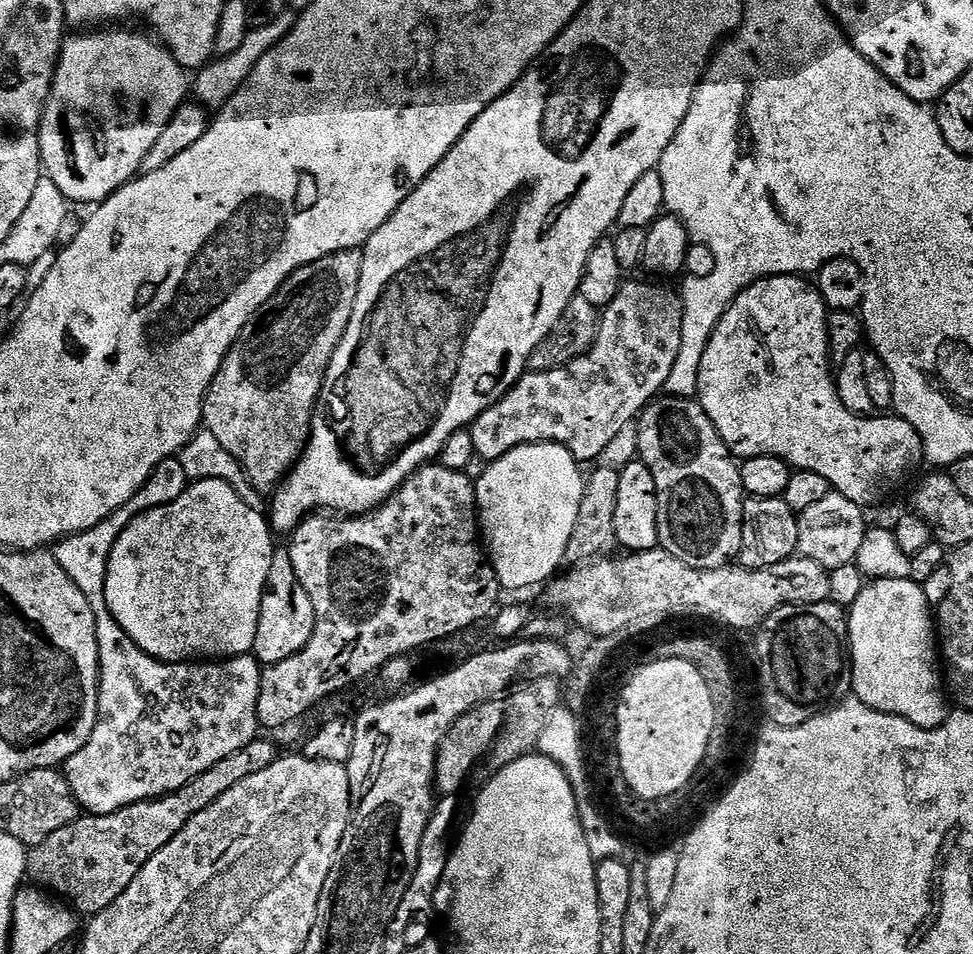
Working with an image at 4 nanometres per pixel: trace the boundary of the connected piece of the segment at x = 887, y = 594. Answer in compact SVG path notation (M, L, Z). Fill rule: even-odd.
M886 576L865 583L848 612L851 691L855 699L879 712L906 718L919 728L939 728L950 715L941 677L936 677L938 636L930 609L919 583L911 578Z

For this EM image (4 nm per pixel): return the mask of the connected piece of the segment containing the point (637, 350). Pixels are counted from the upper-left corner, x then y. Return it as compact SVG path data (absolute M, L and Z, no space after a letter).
M630 280L621 283L618 294L603 309L596 340L584 355L575 356L561 368L521 376L500 401L475 420L470 426L470 445L477 457L491 462L524 444L561 444L578 462L599 461L618 430L629 427L645 406L664 392L666 378L670 378L674 362L678 362L678 350L682 350L684 301L668 288Z

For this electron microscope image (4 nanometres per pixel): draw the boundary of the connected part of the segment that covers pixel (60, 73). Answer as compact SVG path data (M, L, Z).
M92 30L89 36L69 35L60 47L60 61L56 63L56 76L52 80L52 92L48 95L48 104L44 108L44 116L40 120L40 162L47 179L50 179L62 192L66 200L80 204L92 204L99 206L108 197L113 196L117 190L127 184L140 172L142 162L146 154L150 154L150 146L158 142L162 130L166 130L166 122L174 118L174 114L180 109L190 96L190 76L182 65L172 56L163 43L157 42L151 35L143 36L140 32L100 32L104 30Z

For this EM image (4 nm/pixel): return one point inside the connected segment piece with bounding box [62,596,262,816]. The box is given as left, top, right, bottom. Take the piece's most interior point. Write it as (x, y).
(159, 724)

